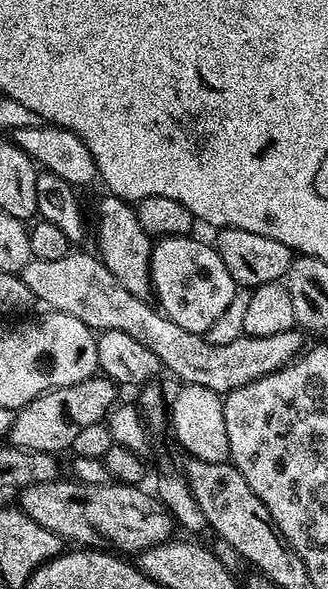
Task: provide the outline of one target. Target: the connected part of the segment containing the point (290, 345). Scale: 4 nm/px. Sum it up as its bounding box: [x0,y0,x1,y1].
[19,251,307,397]

